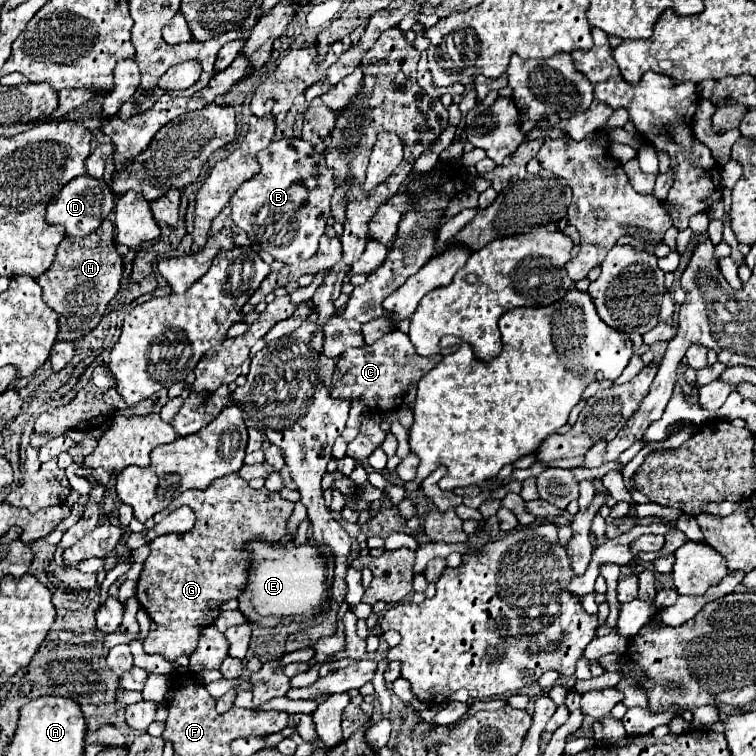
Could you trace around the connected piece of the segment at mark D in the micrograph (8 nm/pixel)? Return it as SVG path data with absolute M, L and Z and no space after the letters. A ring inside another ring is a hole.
M78 176L70 180L48 204L46 222L62 224L66 228L66 236L86 236L94 232L102 220L106 220L112 212L112 190L104 180L96 180L90 176Z

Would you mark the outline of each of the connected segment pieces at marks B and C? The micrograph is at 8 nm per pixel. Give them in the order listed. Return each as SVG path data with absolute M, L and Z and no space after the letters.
M282 138L270 142L260 154L258 162L262 170L238 186L234 198L230 200L232 206L232 220L238 228L242 228L254 244L258 244L264 252L268 252L274 260L284 264L296 264L316 254L318 238L324 234L326 220L330 218L330 200L334 194L334 174L326 166L324 156L306 140L302 138Z
M390 332L372 346L362 346L362 348L350 348L346 350L340 360L338 360L338 374L336 382L332 384L332 396L336 398L364 398L370 406L370 410L378 410L381 413L398 410L404 392L408 386L414 386L426 372L430 372L438 362L442 360L442 354L424 358L416 354L408 334L404 332Z

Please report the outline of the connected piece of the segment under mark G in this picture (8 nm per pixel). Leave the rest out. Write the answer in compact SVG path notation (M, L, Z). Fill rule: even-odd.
M228 474L224 478L218 478L216 482L212 482L212 486L204 490L182 492L176 500L172 500L172 504L166 510L154 514L154 522L160 522L178 506L190 506L194 510L196 514L194 528L186 534L166 534L150 542L150 556L144 562L144 570L140 574L138 588L136 588L138 602L156 622L156 630L150 632L148 638L144 640L144 650L148 654L160 654L168 662L174 662L180 656L190 656L198 646L202 628L214 624L214 620L220 616L222 612L220 606L226 600L238 598L242 594L250 570L248 540L260 538L262 542L268 544L278 542L286 534L286 520L294 510L294 504L290 500L284 500L278 492L270 492L268 488L254 490L238 474Z

